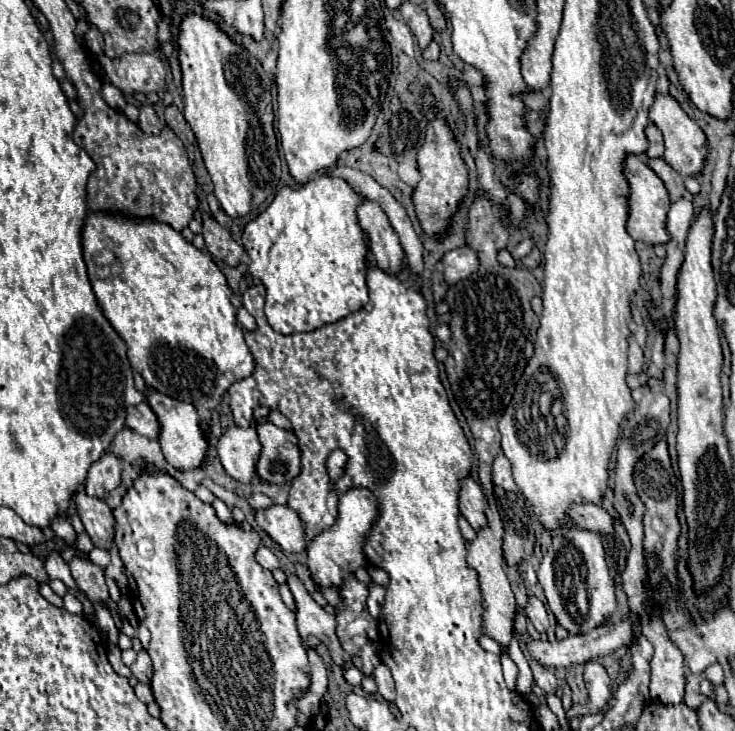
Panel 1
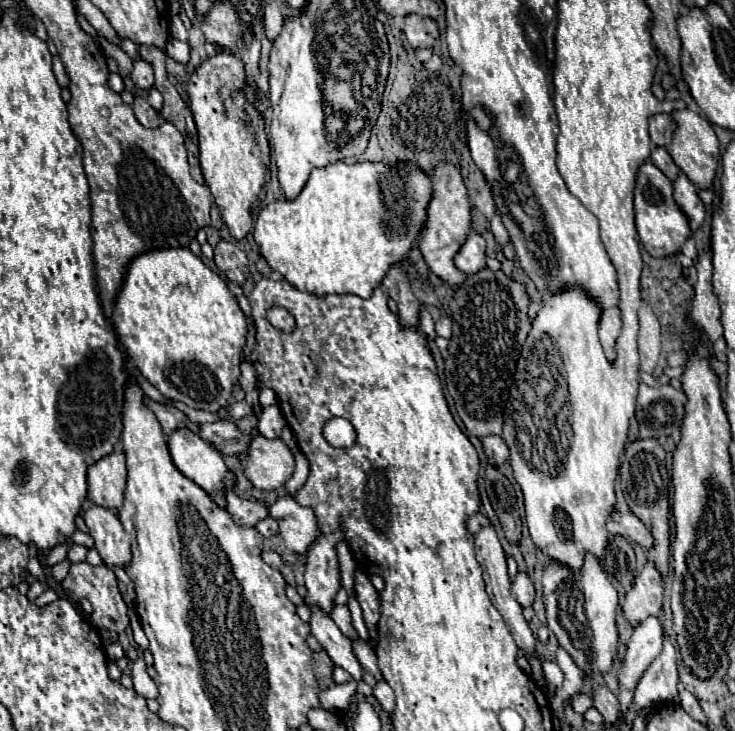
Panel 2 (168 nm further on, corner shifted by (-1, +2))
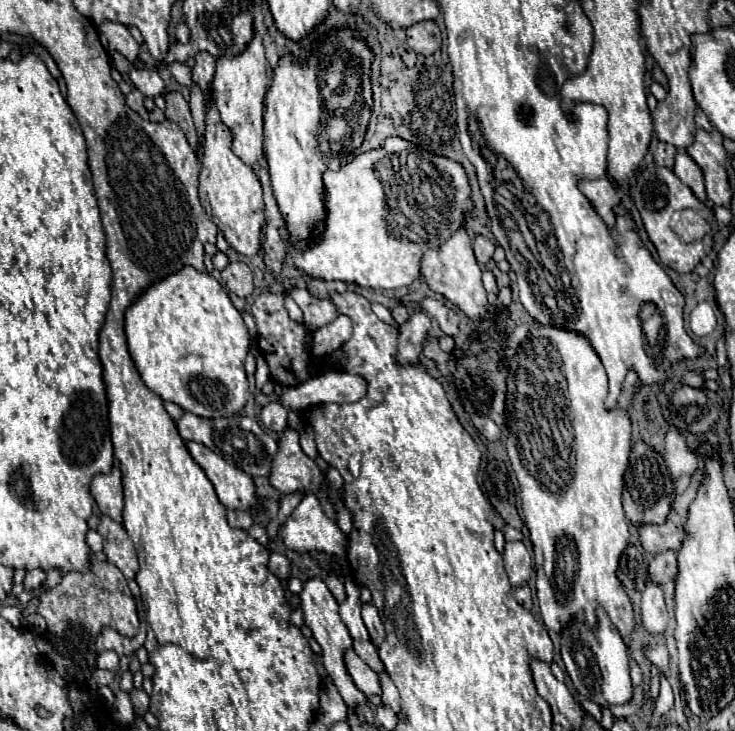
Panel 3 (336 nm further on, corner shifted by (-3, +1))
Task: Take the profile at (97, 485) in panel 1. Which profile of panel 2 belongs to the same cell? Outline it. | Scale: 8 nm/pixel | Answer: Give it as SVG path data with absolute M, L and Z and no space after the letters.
M117 449L87 470L87 499L107 509L121 509L125 479L125 455Z

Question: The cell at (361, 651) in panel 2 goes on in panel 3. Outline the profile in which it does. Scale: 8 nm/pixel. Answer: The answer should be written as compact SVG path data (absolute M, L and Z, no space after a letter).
M381 672L379 674L379 680L381 680L381 698L383 698L383 704L387 704L389 708L393 708L395 713L399 715L401 713L401 706L399 706L399 694L397 694L397 688L395 684L391 682L391 678L387 676L387 672Z

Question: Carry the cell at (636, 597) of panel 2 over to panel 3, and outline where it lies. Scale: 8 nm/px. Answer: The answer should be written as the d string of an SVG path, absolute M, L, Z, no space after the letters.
M663 552L655 554L649 562L649 578L655 584L665 584L677 576L677 554L675 552Z

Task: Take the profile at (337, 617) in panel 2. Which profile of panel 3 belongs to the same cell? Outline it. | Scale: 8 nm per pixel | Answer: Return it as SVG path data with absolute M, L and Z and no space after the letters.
M355 640L353 642L353 650L357 652L357 656L369 666L369 668L373 668L375 672L383 672L385 668L383 668L383 662L379 660L379 654L375 652L375 646L371 644L371 642L359 642L359 640Z

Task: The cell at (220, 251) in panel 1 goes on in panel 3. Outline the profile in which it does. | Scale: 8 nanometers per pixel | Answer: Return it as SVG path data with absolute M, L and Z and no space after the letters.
M229 262L221 270L221 278L225 280L227 288L241 298L251 296L253 292L253 274L245 262Z

